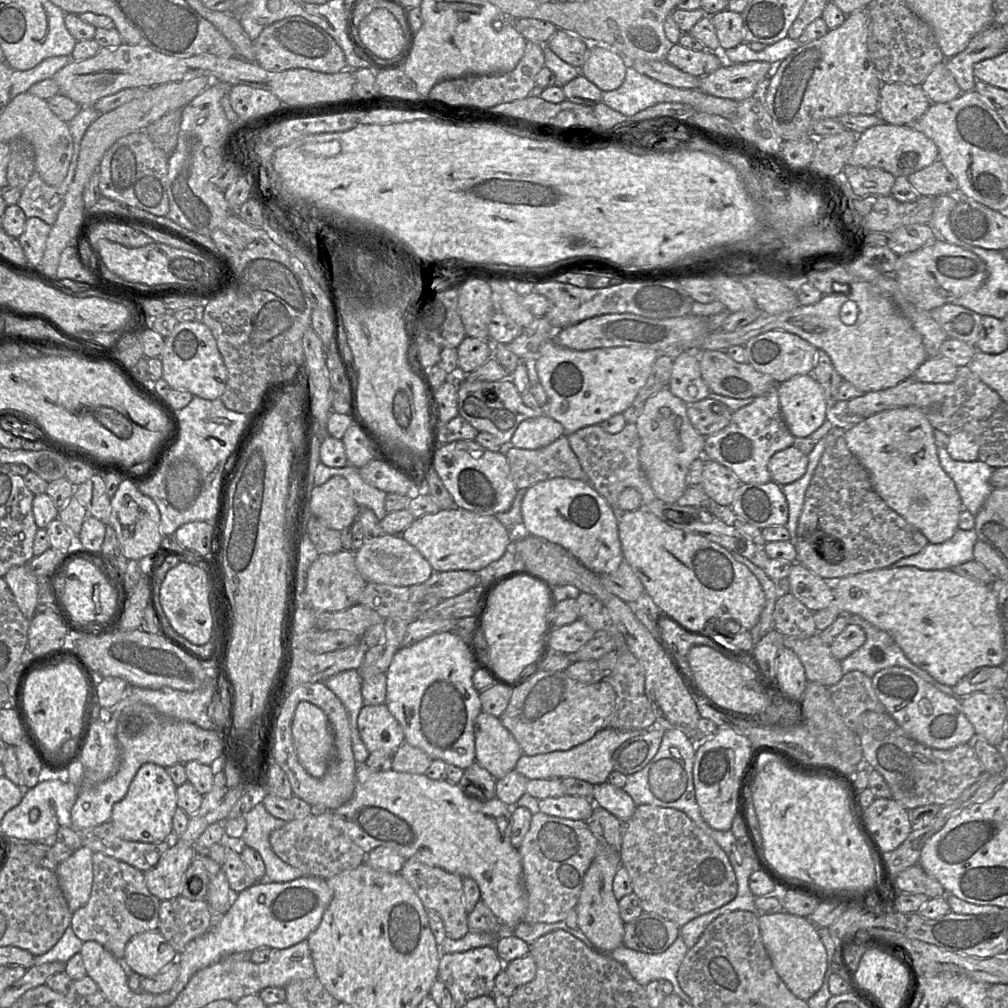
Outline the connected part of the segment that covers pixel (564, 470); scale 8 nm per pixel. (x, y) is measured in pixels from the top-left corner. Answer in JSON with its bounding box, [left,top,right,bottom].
[505,435,589,490]

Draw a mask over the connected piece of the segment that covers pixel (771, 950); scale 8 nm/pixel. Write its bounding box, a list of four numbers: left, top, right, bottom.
[758,911,828,999]

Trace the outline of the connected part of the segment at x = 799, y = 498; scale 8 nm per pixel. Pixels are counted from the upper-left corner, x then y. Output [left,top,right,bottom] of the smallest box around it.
[782,462,815,543]

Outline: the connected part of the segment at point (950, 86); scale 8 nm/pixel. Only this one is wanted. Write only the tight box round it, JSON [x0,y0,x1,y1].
[921,64,963,103]

